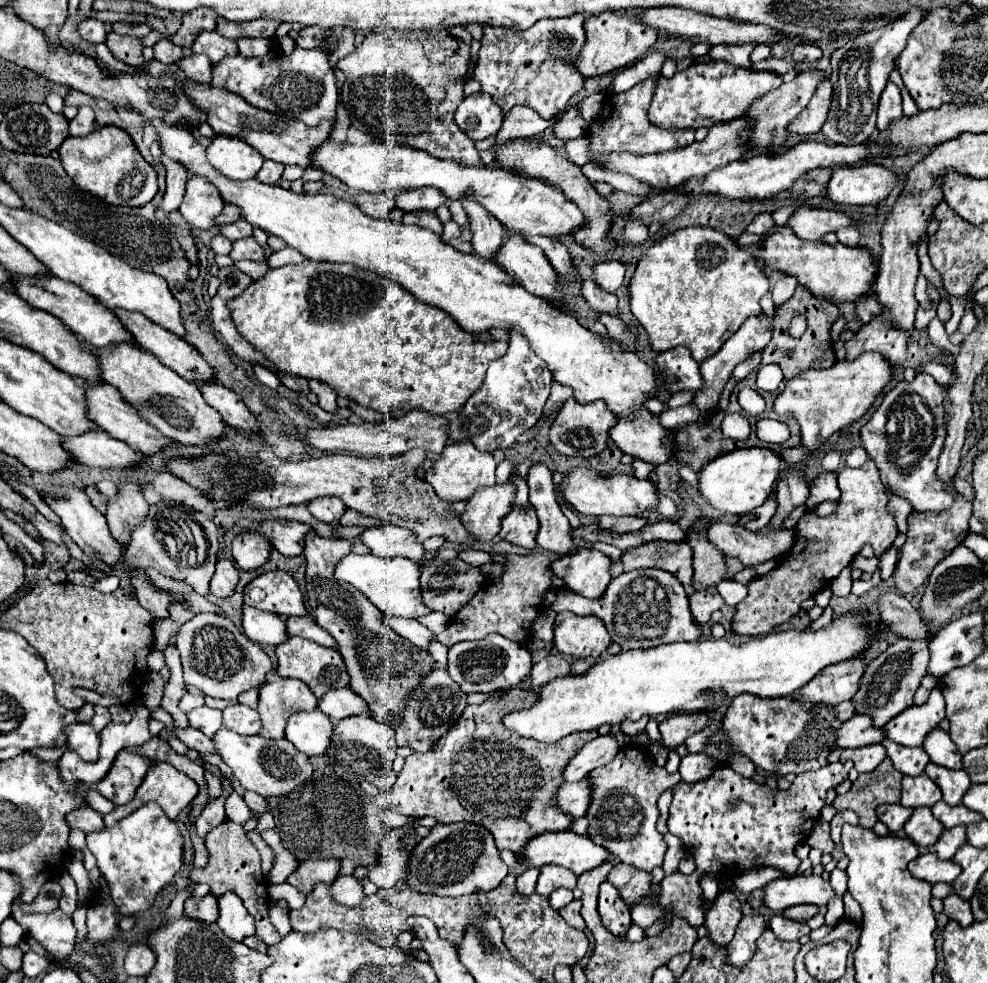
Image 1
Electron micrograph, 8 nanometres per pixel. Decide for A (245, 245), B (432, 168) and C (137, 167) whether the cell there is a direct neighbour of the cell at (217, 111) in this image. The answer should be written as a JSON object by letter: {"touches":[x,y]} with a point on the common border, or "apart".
{"A":"apart","B":{"touches":[316,151]},"C":"apart"}

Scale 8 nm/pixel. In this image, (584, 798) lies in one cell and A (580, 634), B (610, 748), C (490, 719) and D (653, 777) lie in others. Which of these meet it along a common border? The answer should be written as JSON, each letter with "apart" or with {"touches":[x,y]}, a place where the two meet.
{"A":"apart","B":{"touches":[577,780]},"C":{"touches":[558,804]},"D":{"touches":[591,794]}}

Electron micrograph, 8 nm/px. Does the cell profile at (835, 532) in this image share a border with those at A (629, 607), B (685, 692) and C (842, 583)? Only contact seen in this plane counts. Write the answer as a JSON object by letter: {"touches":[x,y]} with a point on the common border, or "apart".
{"A":"apart","B":{"touches":[765,634]},"C":{"touches":[838,575]}}

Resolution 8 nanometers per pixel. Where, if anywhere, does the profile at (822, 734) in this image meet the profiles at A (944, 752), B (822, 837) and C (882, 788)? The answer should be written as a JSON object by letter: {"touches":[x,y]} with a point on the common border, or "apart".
{"A":"apart","B":"apart","C":"apart"}

